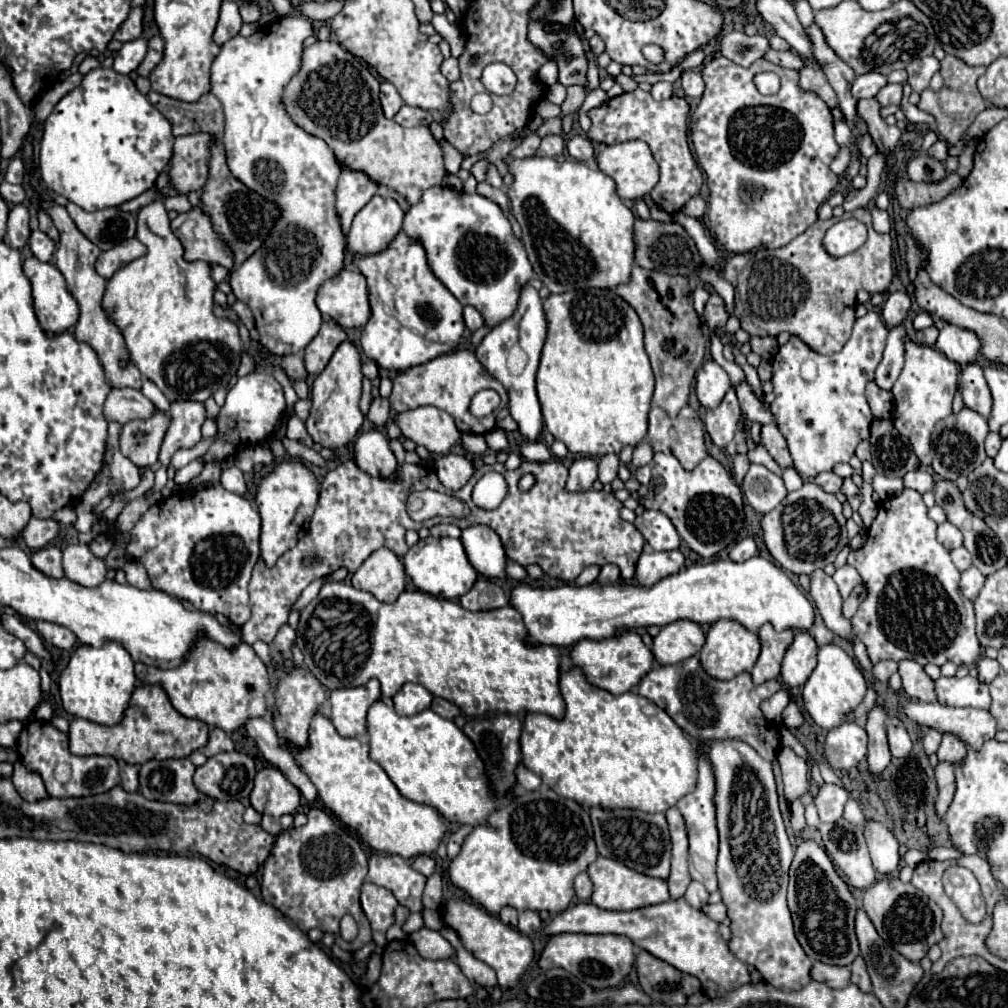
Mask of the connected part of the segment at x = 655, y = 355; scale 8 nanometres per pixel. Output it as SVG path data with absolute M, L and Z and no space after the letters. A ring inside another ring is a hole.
M635 266L631 280L617 286L615 292L635 308L645 328L645 350L655 374L653 404L661 406L669 416L675 416L689 400L695 370L701 366L709 342L703 334L703 324L693 308L691 286L683 276L669 276Z

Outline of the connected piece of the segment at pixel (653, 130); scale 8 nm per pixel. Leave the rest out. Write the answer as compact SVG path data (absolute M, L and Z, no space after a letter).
M641 88L633 92L625 92L621 96L611 98L605 102L605 106L597 106L589 112L591 118L591 130L587 132L587 138L599 144L619 144L629 140L643 140L649 144L655 160L661 166L661 184L657 184L651 190L651 198L659 208L663 208L669 214L675 214L683 208L683 204L699 194L703 186L703 172L697 166L687 140L687 114L689 104L685 98L671 96L667 100L655 102L649 92L643 92Z

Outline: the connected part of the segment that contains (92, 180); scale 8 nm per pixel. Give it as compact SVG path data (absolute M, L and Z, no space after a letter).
M95 68L85 74L83 82L63 96L53 108L51 116L45 120L41 152L39 152L39 172L49 190L69 198L83 210L101 210L109 206L119 206L145 190L153 188L157 176L169 164L173 152L171 126L167 118L137 90L129 76L117 74L111 68Z

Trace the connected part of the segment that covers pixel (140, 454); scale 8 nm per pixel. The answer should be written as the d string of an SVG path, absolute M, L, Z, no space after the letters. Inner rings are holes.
M163 412L149 420L129 420L121 432L121 452L141 468L155 464L167 428L169 420Z

